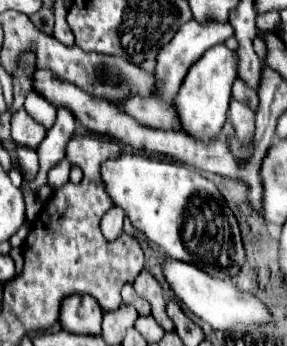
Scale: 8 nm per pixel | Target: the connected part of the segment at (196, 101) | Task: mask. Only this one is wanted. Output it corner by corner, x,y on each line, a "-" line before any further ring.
224,44
220,46
212,46
210,50
206,50
202,54
200,60
196,60
180,90
176,96
176,112
180,116
180,126
182,130
192,136
194,140
214,140
218,136
218,132
222,130
224,122
226,122
226,112
228,112
228,102
230,102
230,90
232,90
232,82
236,80
238,72
236,72
236,54
232,50
228,50

